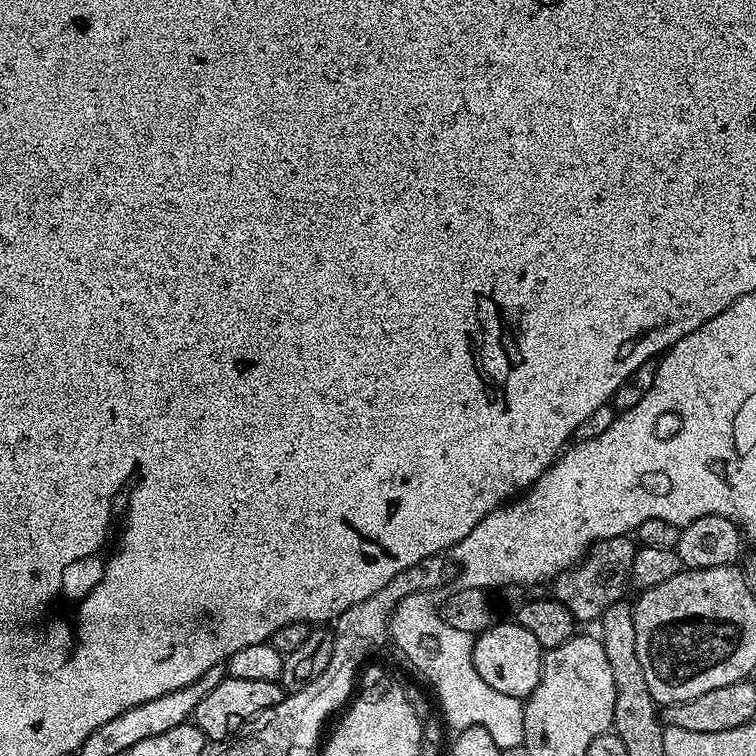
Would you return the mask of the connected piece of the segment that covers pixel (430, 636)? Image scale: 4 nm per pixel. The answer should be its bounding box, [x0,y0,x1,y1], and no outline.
[390,592,524,750]

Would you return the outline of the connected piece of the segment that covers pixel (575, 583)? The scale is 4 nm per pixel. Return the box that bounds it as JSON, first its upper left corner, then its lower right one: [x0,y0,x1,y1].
[555,535,637,622]

